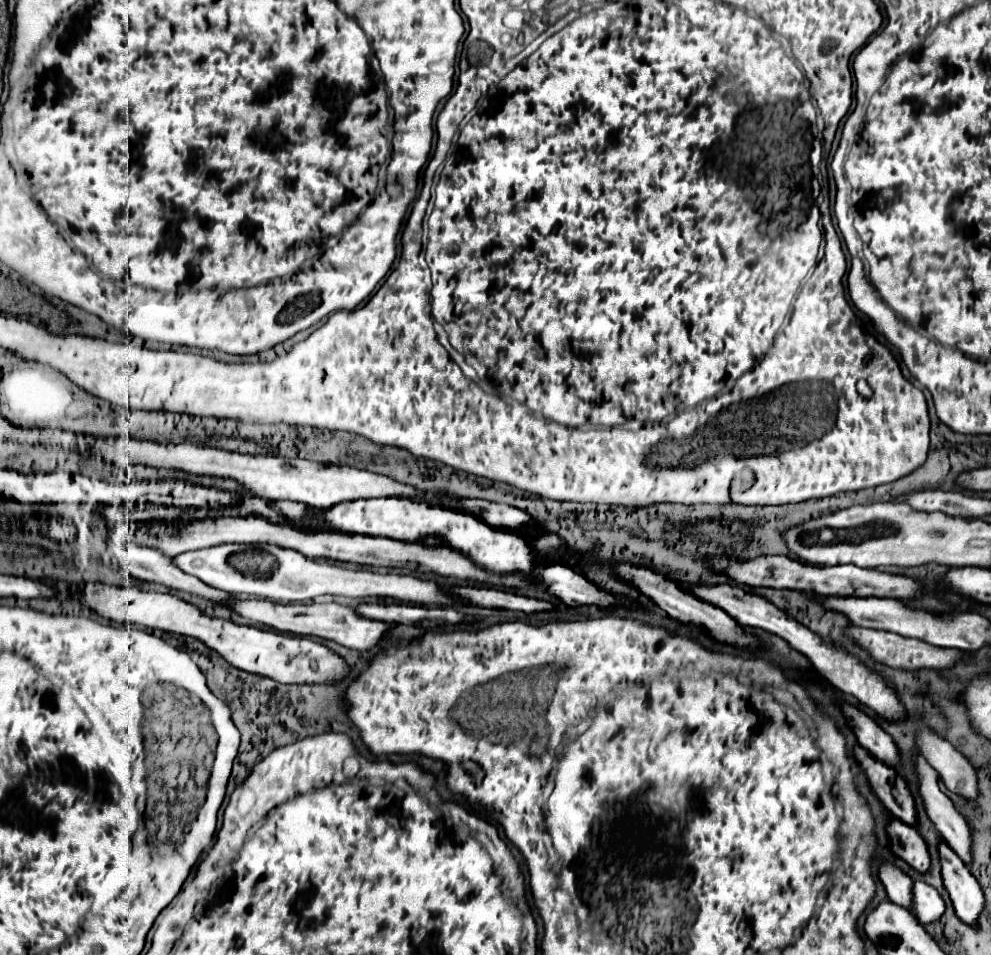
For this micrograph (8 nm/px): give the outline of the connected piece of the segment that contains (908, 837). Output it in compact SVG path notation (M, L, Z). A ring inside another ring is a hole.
M894 818L886 824L886 834L894 856L902 858L918 872L926 872L930 868L930 856L926 852L926 844L912 826Z

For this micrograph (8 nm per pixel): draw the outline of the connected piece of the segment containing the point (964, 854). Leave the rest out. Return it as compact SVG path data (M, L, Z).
M918 754L914 756L918 774L918 794L922 798L926 816L946 840L946 844L968 864L968 824L954 808L950 798L938 788L938 774Z

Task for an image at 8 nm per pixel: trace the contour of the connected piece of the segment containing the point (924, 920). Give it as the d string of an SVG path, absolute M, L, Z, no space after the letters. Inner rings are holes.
M916 880L912 886L912 910L920 924L928 924L944 914L944 902L936 888L922 880Z

